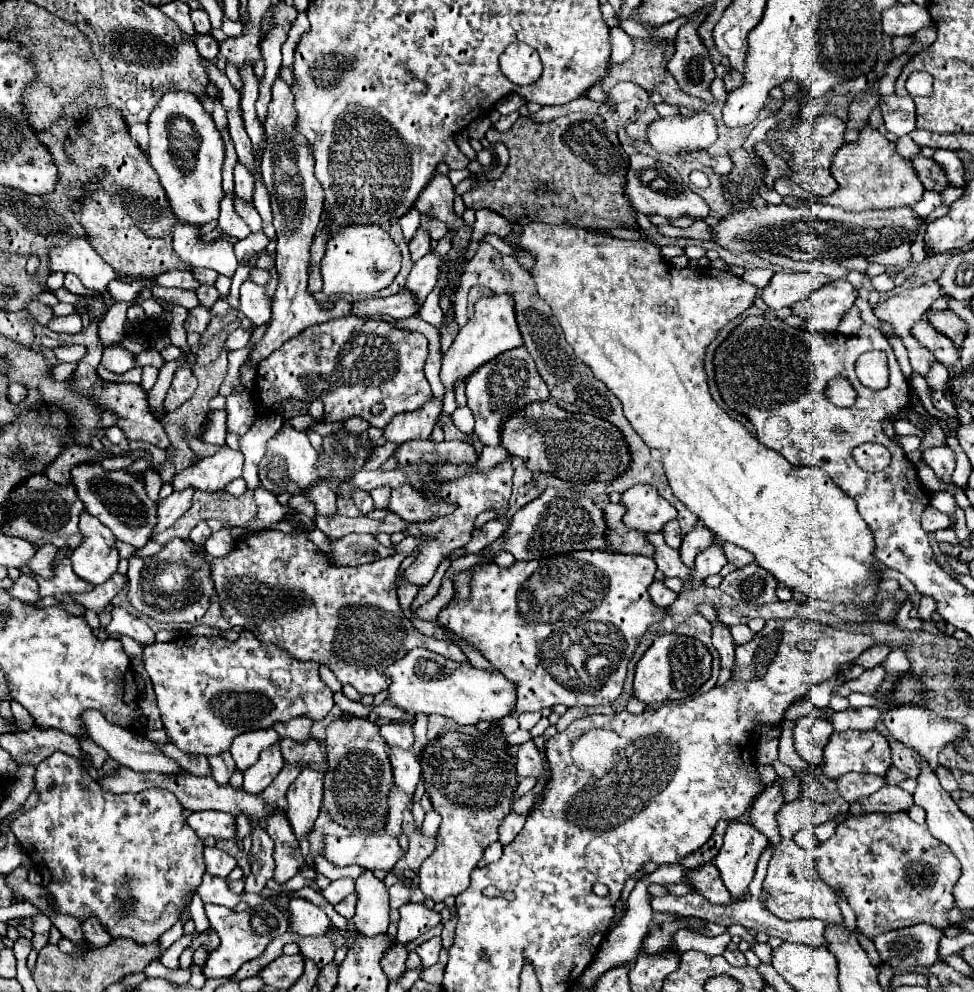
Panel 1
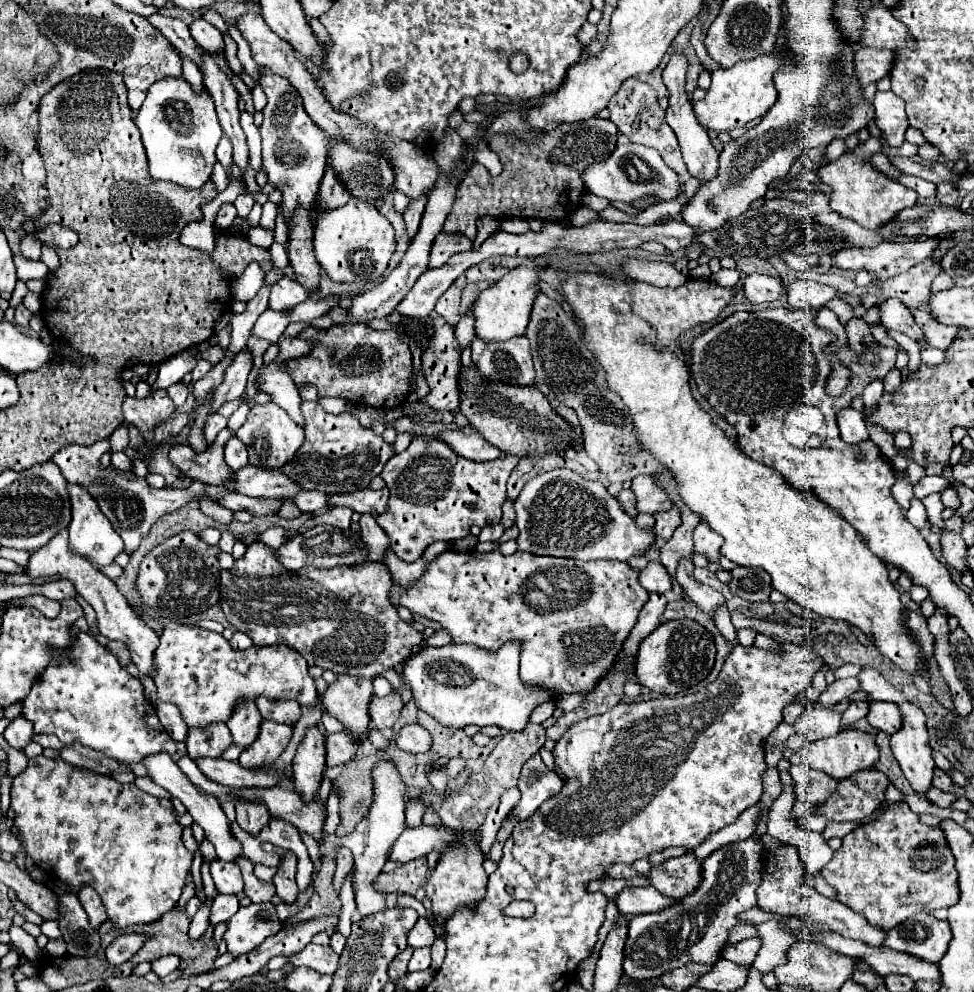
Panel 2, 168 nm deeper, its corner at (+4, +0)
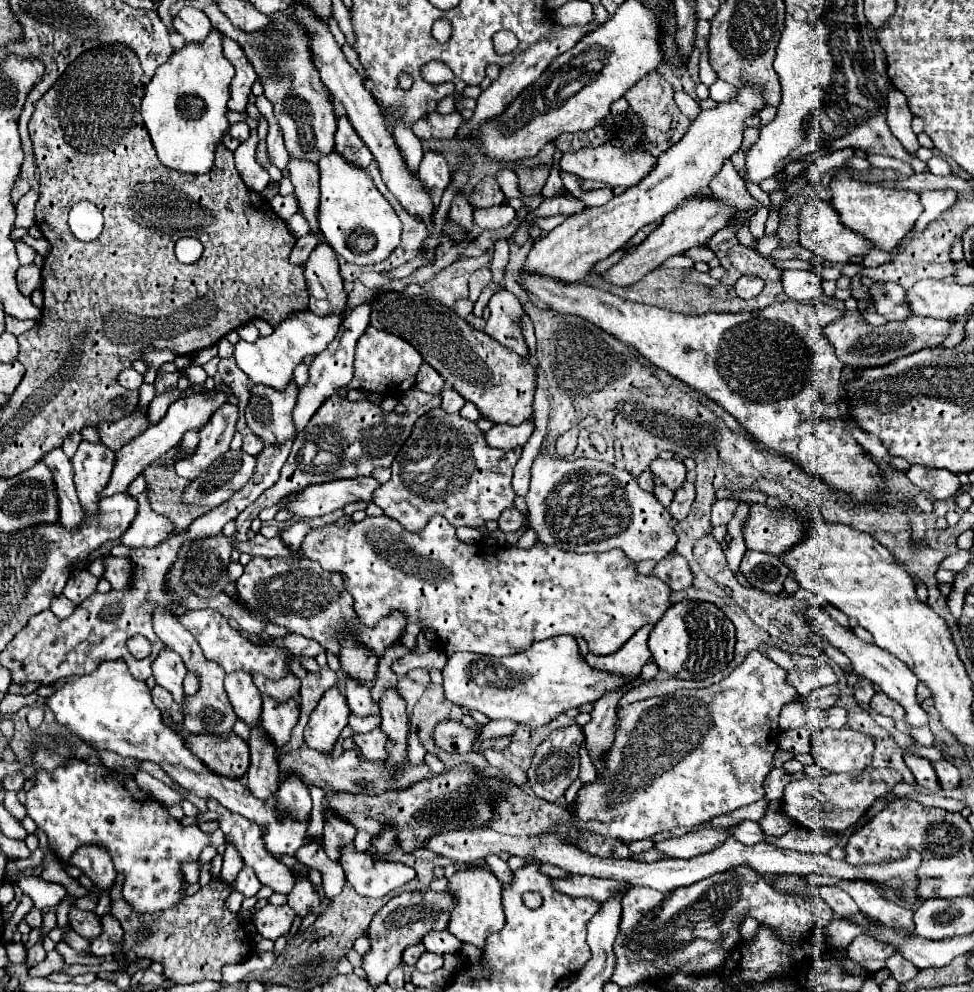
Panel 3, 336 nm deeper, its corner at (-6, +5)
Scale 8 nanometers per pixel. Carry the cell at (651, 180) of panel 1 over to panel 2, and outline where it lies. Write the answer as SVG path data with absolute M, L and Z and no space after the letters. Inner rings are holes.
M632 142L618 144L610 158L606 158L604 162L588 166L586 172L582 174L582 180L588 188L588 192L592 192L592 194L598 192L596 196L600 196L600 198L606 198L606 200L612 200L612 202L624 202L624 204L634 204L636 200L646 200L646 198L654 198L658 202L670 202L670 200L678 200L684 194L684 188L678 180L678 174L664 164L658 150L642 146L642 144L632 144ZM622 148L634 148L632 156L636 156L636 162L632 162L634 170L630 172L628 178L622 178ZM640 162L646 168L644 174L640 172L640 168L642 168Z

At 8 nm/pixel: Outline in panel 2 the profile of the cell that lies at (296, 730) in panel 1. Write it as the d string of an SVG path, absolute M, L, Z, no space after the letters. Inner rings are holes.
M258 698L256 706L262 714L264 720L276 720L282 724L296 724L300 720L300 704L296 700L268 700L268 698Z

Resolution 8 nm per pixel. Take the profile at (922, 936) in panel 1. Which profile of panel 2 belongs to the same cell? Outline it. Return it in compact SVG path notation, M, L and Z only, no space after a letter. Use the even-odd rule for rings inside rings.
M914 914L904 920L904 924L886 932L884 946L916 954L918 958L936 964L944 956L950 938L952 932L946 920L936 920L928 914Z

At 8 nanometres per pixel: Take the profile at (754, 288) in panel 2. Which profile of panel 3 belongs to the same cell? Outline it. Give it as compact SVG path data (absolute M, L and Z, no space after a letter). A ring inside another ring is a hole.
M744 275L744 277L740 277L740 279L736 281L734 293L736 293L740 299L752 299L752 297L756 297L756 295L762 291L762 287L764 287L762 279L756 279L754 275Z

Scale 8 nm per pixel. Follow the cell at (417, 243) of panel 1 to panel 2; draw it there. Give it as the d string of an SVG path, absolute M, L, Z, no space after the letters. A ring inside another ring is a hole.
M426 198L412 200L410 206L404 212L404 222L406 222L406 230L408 230L408 236L410 238L416 236L416 232L420 228L420 216L424 214L424 206L426 206Z

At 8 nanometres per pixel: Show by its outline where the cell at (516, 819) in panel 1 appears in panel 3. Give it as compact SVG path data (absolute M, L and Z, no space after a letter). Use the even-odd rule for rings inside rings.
M574 723L570 727L552 731L548 735L548 739L538 745L536 755L532 759L532 765L528 769L528 783L530 783L530 789L536 793L536 797L540 797L548 803L554 803L578 779L582 741L584 741L584 731L582 731L580 725Z

